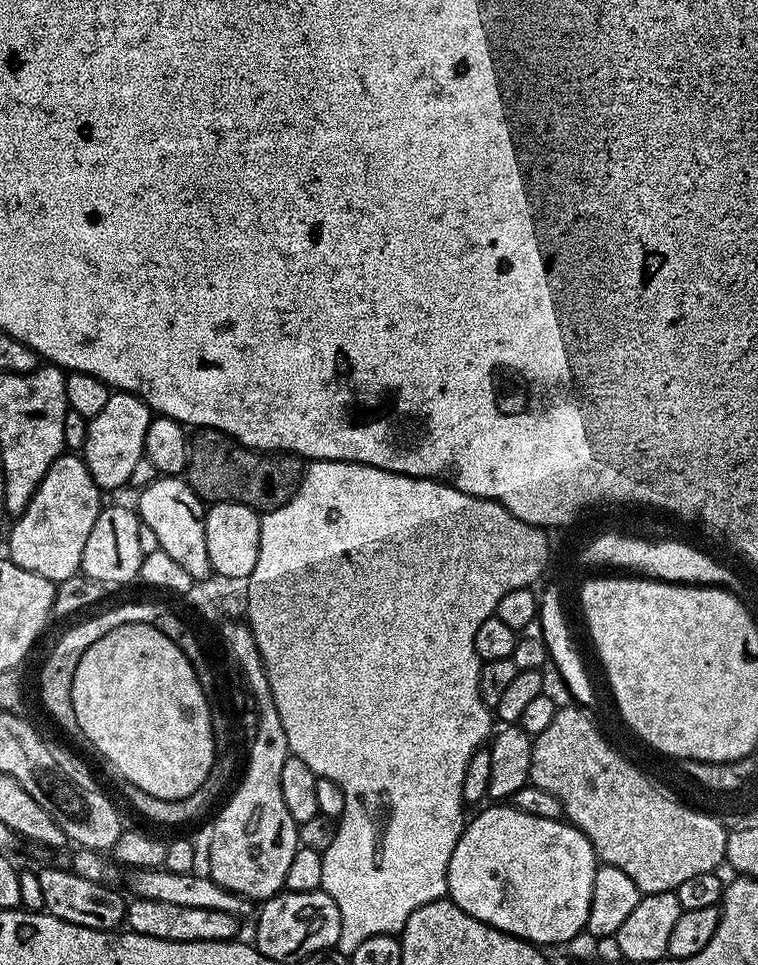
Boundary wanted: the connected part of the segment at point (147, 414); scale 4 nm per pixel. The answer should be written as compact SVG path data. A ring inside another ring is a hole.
M113 391L105 408L87 421L82 459L94 482L102 490L125 487L130 473L139 460L144 459L144 439L154 413L133 392Z

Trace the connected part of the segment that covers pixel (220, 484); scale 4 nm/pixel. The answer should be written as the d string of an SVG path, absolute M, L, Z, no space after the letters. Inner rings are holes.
M205 428L195 434L197 436L193 435L190 440L186 479L197 496L209 505L241 504L252 508L257 514L272 512L296 493L301 480L304 479L305 461L290 452L258 452L254 448L237 444L231 436L224 432L217 432L214 428Z

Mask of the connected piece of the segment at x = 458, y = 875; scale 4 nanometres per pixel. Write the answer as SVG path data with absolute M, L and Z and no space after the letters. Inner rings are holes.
M492 806L485 812L480 812L476 817L469 819L464 826L464 833L458 838L454 846L454 854L450 854L448 867L448 894L447 899L457 904L466 914L478 918L478 922L488 924L507 936L516 936L519 940L526 940L529 944L545 946L544 944L564 944L567 940L575 938L579 932L583 933L588 926L590 914L590 894L594 888L594 874L598 867L596 852L592 843L576 829L573 824L563 819L551 820L550 818L534 818L534 814L526 814L522 810L511 806Z

